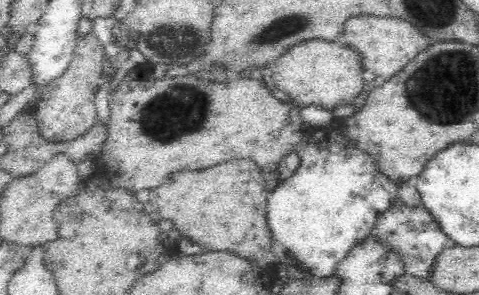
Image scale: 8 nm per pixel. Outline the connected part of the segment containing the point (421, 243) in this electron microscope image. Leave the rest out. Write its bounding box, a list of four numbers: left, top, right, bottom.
[371,196,451,279]

